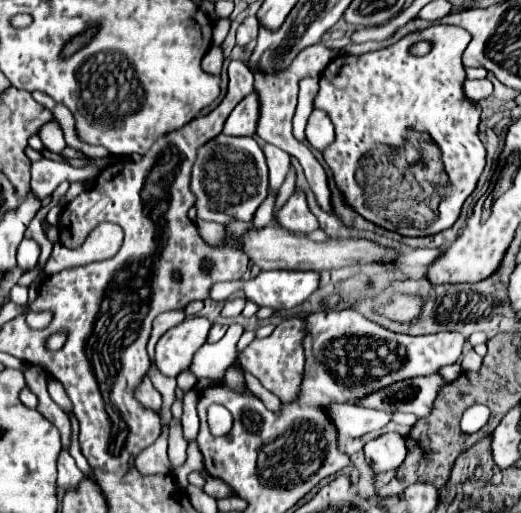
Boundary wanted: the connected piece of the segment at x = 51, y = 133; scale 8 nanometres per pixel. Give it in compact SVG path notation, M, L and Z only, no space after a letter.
M54 120L54 124L44 124L42 126L42 132L38 132L42 144L50 150L50 152L62 152L66 148L66 142L64 142L64 134L62 134L62 128L60 124Z

